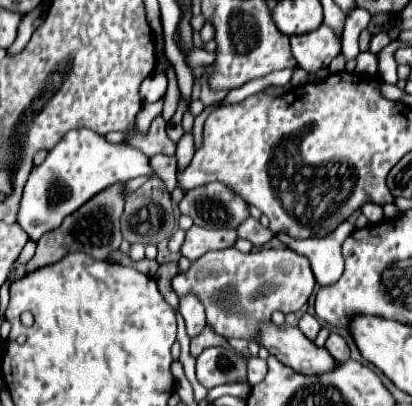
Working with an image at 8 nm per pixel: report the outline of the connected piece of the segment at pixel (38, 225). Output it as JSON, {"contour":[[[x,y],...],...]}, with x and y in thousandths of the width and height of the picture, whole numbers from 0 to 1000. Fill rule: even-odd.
{"contour":[[[172,320],[138,350],[138,360],[129,360],[129,369],[114,374],[104,404],[75,419],[46,498],[41,552],[70,576],[70,586],[95,591],[100,576],[133,567],[158,532],[177,527],[177,517],[201,507],[235,473],[342,429],[376,433],[362,424],[362,389],[352,389],[337,369],[299,355],[265,355],[226,320]]]}

